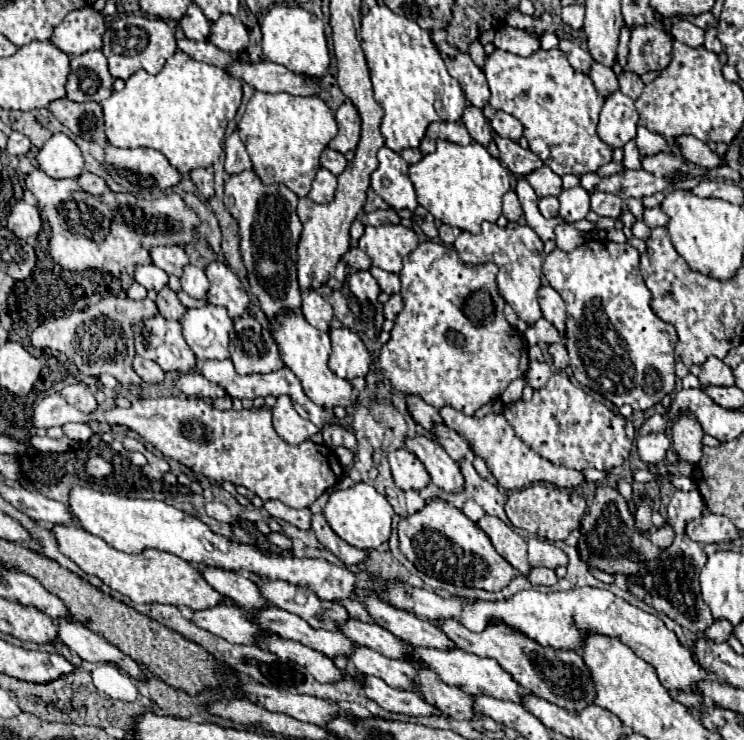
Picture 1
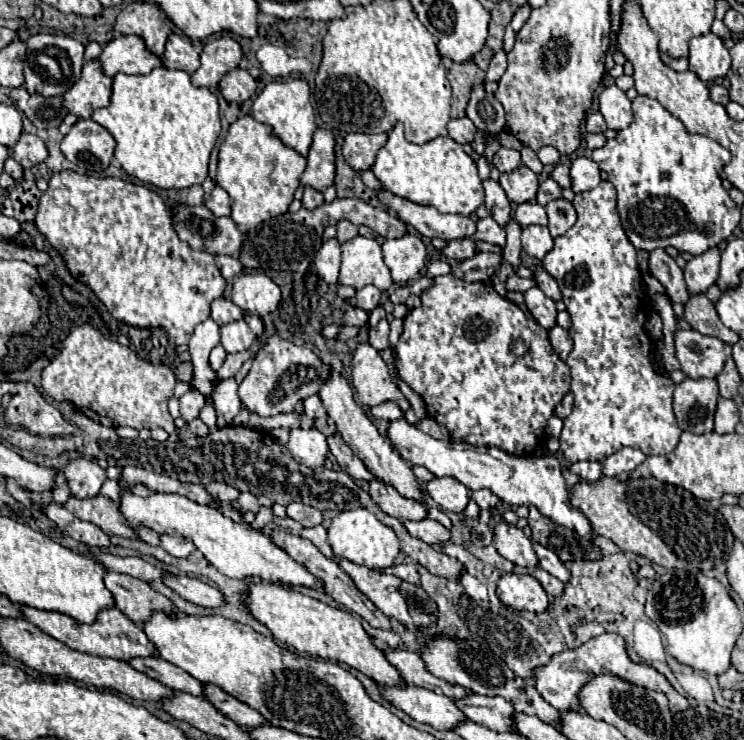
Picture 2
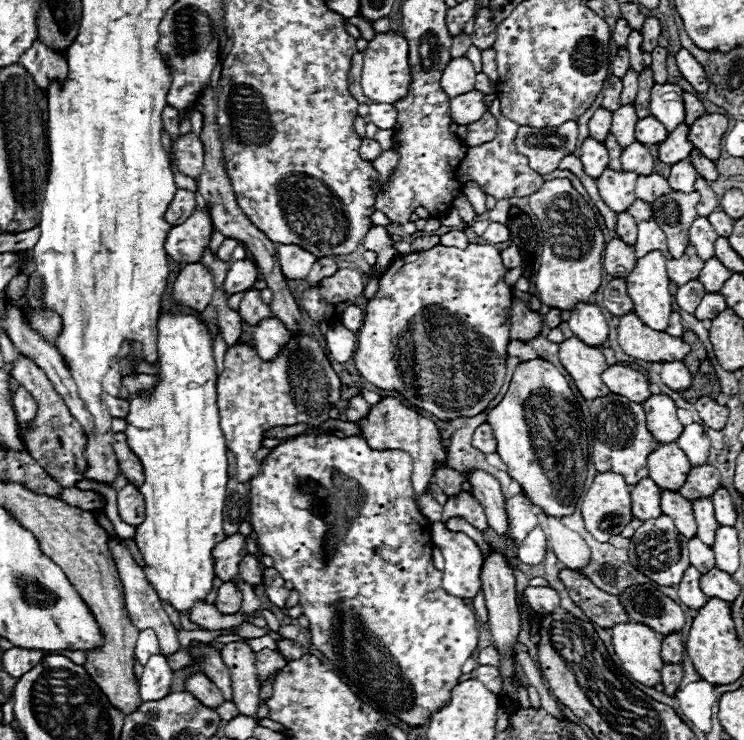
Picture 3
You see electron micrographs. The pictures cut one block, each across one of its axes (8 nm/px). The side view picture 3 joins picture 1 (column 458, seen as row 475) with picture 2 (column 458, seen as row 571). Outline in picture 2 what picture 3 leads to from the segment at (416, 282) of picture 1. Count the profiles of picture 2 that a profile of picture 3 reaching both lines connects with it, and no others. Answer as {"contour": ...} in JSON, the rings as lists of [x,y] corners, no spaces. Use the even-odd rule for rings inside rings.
{"contour":[[[454,274],[436,276],[434,284],[420,294],[420,300],[422,300],[422,304],[418,308],[410,310],[404,316],[404,332],[400,334],[400,340],[396,344],[396,366],[398,366],[400,378],[414,392],[418,392],[422,396],[422,400],[426,404],[426,410],[428,410],[428,416],[432,416],[440,426],[444,426],[450,432],[450,436],[454,436],[458,440],[464,440],[468,444],[474,444],[474,446],[486,446],[486,444],[488,446],[496,446],[496,448],[500,448],[500,450],[504,450],[508,454],[514,454],[514,456],[532,456],[536,448],[546,444],[546,434],[544,434],[546,422],[554,414],[556,404],[570,390],[570,368],[554,354],[554,350],[552,350],[552,346],[548,342],[548,332],[542,326],[538,326],[538,322],[534,318],[526,316],[514,302],[510,302],[508,298],[502,298],[490,284],[484,284],[484,282],[464,282],[458,276],[454,276]],[[512,340],[526,340],[530,344],[530,352],[526,354],[526,358],[516,358],[516,356],[510,354]]]}

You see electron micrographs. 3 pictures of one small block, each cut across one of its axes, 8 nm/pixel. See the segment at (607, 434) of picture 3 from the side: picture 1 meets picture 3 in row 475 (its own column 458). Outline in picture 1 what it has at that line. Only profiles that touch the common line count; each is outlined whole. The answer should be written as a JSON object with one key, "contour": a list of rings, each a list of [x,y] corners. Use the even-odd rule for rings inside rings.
{"contour":[[[438,618],[434,622],[460,650],[494,658],[524,690],[560,706],[566,710],[582,710],[594,702],[594,684],[584,660],[574,650],[556,650],[552,646],[542,646],[536,640],[520,634],[518,630],[502,624],[488,622],[482,632],[468,630],[462,622],[454,618]]]}

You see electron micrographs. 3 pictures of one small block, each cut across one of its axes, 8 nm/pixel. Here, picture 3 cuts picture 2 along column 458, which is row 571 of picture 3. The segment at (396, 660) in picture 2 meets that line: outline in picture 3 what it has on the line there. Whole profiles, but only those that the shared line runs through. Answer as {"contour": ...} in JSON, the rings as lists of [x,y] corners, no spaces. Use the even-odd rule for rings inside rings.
{"contour":[[[688,568],[686,572],[684,572],[684,578],[682,578],[682,582],[678,584],[678,596],[680,596],[680,600],[688,606],[688,608],[692,608],[692,610],[700,610],[706,602],[708,602],[708,598],[704,596],[704,592],[702,592],[702,588],[700,588],[700,572],[696,570],[696,568]]]}

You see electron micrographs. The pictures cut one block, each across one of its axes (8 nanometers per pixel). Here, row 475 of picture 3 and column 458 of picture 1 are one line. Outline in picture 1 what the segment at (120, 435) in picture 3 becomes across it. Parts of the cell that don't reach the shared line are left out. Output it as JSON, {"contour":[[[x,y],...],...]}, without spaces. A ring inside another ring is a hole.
{"contour":[[[442,120],[442,122],[432,122],[432,124],[428,126],[426,136],[424,136],[422,144],[420,144],[420,150],[422,150],[424,154],[432,152],[432,150],[434,150],[434,142],[436,142],[438,138],[448,140],[448,142],[454,142],[454,144],[462,144],[462,146],[466,146],[466,144],[472,142],[472,138],[470,138],[468,130],[464,128],[464,124]]]}

